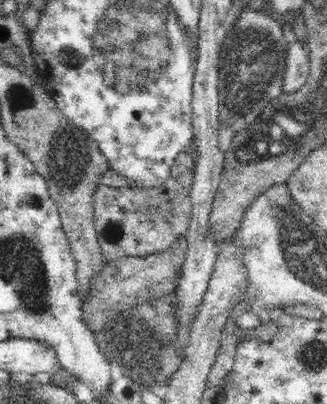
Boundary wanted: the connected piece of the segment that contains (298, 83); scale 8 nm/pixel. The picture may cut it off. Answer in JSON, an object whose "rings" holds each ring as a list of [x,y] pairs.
{"rings":[[[297,37],[289,39],[289,51],[287,51],[287,67],[285,67],[285,79],[283,79],[283,93],[295,93],[305,87],[311,75],[311,55],[309,55],[307,41],[301,41]]]}

